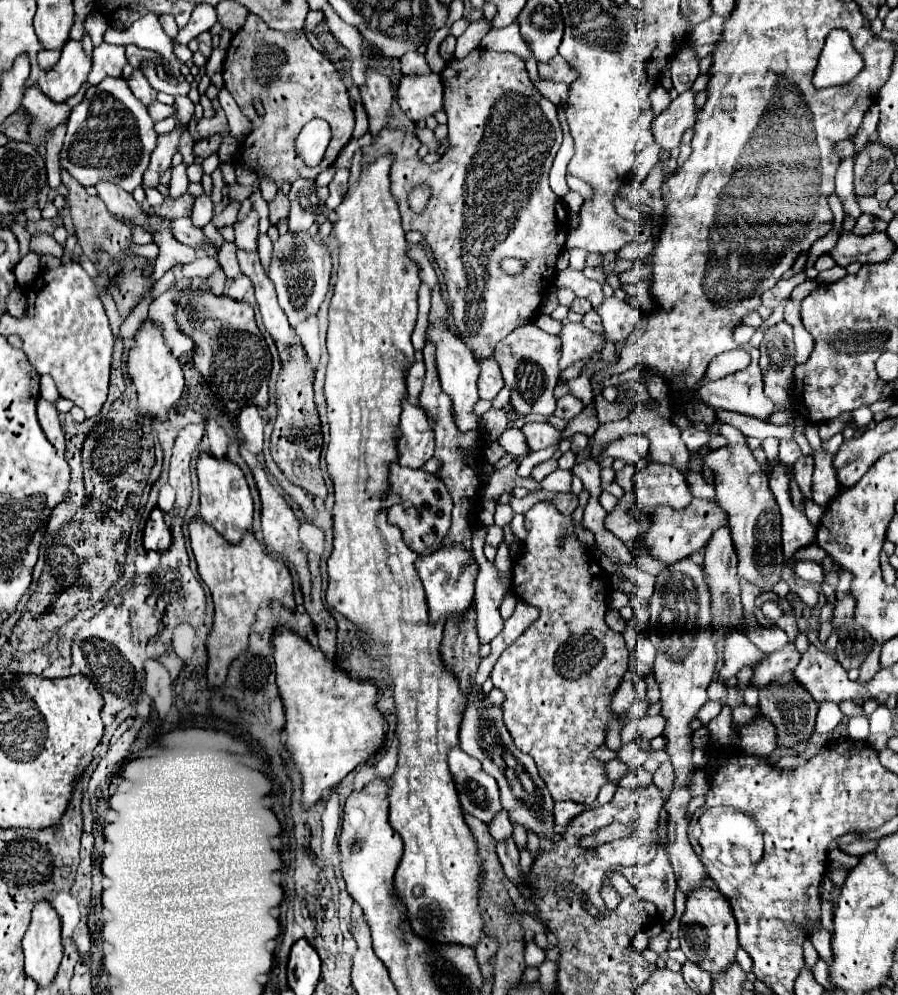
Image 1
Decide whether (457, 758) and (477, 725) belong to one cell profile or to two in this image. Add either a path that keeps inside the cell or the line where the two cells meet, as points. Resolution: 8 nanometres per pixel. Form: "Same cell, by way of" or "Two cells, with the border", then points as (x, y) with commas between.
Two cells, with the border (458, 744), (461, 746), (461, 749), (465, 750), (467, 755), (478, 759), (481, 762), (482, 768), (491, 777), (495, 778), (499, 786), (502, 808)

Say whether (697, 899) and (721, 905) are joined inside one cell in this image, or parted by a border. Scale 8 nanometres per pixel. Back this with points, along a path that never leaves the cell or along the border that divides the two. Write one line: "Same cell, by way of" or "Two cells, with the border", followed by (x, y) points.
Same cell, by way of (703, 905), (714, 916)

